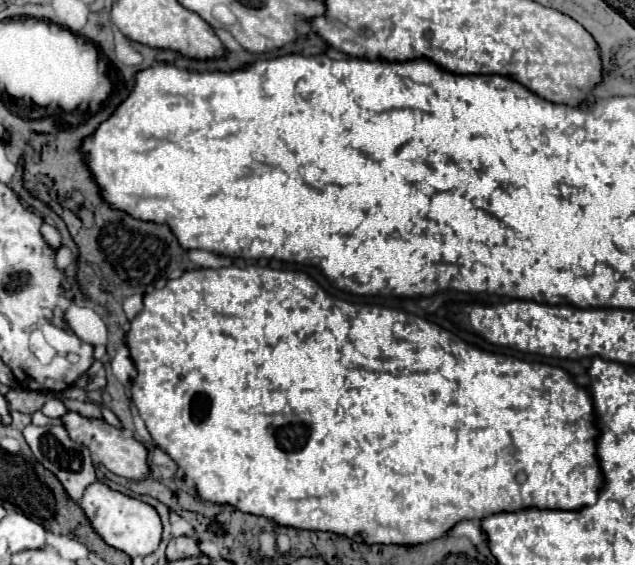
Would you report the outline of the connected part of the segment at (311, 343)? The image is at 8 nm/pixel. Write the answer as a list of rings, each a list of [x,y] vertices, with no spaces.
[[[232,264],[231,267],[221,267],[221,269],[193,269],[193,271],[185,271],[179,279],[171,279],[163,289],[155,289],[149,295],[143,295],[143,309],[139,311],[139,315],[135,319],[129,321],[129,331],[127,331],[127,347],[129,347],[129,355],[131,361],[137,369],[137,377],[131,379],[131,403],[137,407],[139,417],[145,421],[153,443],[167,453],[175,465],[179,467],[179,471],[183,471],[183,479],[191,479],[195,489],[197,489],[197,497],[205,499],[205,501],[213,501],[213,503],[227,503],[237,507],[243,513],[251,513],[251,515],[263,515],[271,521],[275,521],[277,525],[283,527],[295,527],[295,529],[313,529],[313,531],[331,531],[337,535],[345,535],[353,541],[363,541],[363,543],[395,543],[395,545],[419,545],[419,543],[427,543],[431,539],[439,539],[439,535],[445,535],[455,523],[459,523],[459,519],[483,519],[487,515],[493,513],[501,513],[501,511],[519,511],[523,507],[537,507],[537,509],[581,509],[585,505],[591,505],[597,495],[599,489],[603,485],[603,477],[601,477],[601,469],[599,469],[599,461],[595,457],[595,439],[599,435],[597,427],[595,427],[595,415],[593,415],[593,403],[589,393],[583,387],[577,387],[569,375],[559,369],[559,367],[551,367],[551,365],[543,365],[543,363],[527,363],[509,355],[497,355],[497,353],[489,353],[489,351],[481,351],[465,341],[461,341],[459,337],[455,337],[453,333],[441,329],[435,323],[429,323],[421,317],[408,313],[399,309],[391,309],[387,307],[379,307],[379,305],[353,305],[341,299],[335,299],[331,295],[327,295],[307,273],[301,271],[285,271],[285,269],[271,269],[268,266],[247,265],[246,267],[238,267]]]

